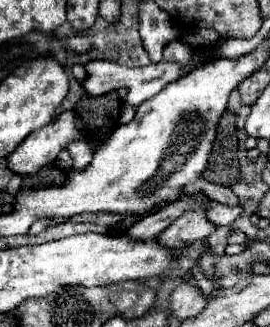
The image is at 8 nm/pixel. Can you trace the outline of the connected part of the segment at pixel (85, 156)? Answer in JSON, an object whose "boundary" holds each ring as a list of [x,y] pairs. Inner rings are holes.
{"boundary":[[[74,141],[70,147],[66,147],[74,159],[74,169],[84,169],[92,161],[92,151],[86,141]]]}

